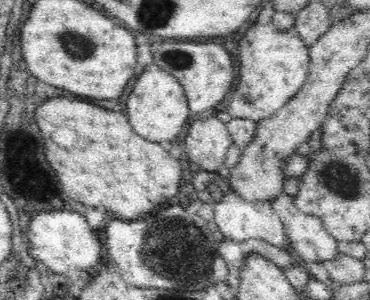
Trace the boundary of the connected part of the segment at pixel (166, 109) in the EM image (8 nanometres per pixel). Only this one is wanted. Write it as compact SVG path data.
M154 62L146 65L142 70L144 72L138 76L136 84L133 84L134 88L126 102L128 120L134 126L134 132L146 140L152 142L175 140L184 122L188 120L188 115L191 114L184 87L175 76L168 74Z

